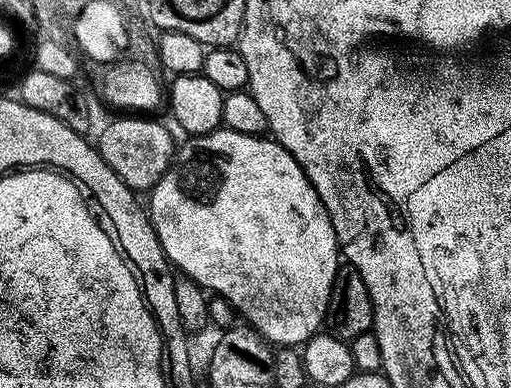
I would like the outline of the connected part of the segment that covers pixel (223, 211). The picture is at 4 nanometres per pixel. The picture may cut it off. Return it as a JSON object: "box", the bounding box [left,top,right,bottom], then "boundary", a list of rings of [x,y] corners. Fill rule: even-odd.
{"box":[149,129,341,345],"boundary":[[[220,129],[210,131],[207,135],[188,138],[186,141],[188,143],[184,147],[182,144],[176,150],[175,158],[168,165],[167,172],[155,184],[149,195],[151,198],[151,207],[149,203],[151,224],[155,226],[155,232],[161,241],[163,252],[167,255],[168,263],[203,289],[227,300],[240,316],[243,314],[247,318],[244,320],[254,327],[267,340],[268,344],[302,345],[306,343],[312,335],[320,330],[321,324],[324,322],[331,286],[335,280],[335,274],[339,272],[341,266],[341,248],[339,242],[335,240],[335,230],[331,224],[331,218],[325,209],[323,199],[309,181],[307,172],[274,137]]]}

